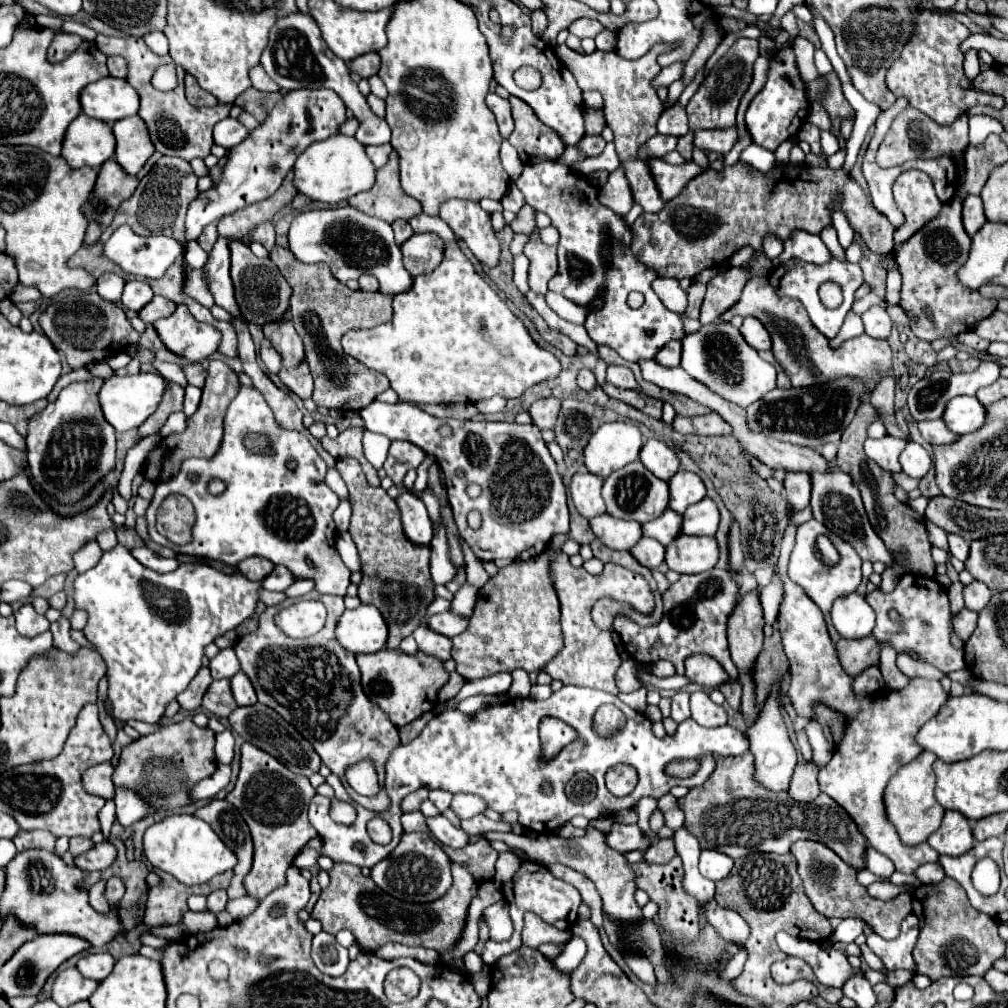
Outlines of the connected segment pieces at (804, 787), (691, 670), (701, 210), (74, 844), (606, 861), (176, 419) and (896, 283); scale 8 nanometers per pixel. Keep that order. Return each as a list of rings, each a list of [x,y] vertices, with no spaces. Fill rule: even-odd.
[[[799,761],[795,767],[795,773],[791,777],[789,793],[793,799],[815,799],[821,789],[819,789],[819,765],[813,761]]]
[[[701,653],[687,657],[685,675],[693,683],[699,683],[705,687],[717,687],[729,679],[727,671],[719,665],[717,659],[709,657],[709,655],[701,655]]]
[[[739,161],[723,171],[705,169],[701,177],[691,179],[683,193],[671,199],[659,213],[643,213],[633,223],[633,255],[651,265],[661,277],[691,279],[703,269],[723,263],[747,245],[763,251],[763,237],[767,233],[783,243],[795,229],[819,235],[831,225],[837,195],[843,197],[839,209],[847,215],[853,231],[867,249],[879,255],[891,253],[895,249],[891,223],[873,207],[849,171],[811,165],[773,165],[769,173],[761,173]]]
[[[75,837],[75,839],[71,839],[71,845],[69,845],[69,851],[71,851],[71,855],[73,857],[77,857],[79,853],[83,853],[83,851],[89,851],[91,847],[93,847],[95,843],[91,841],[91,839],[83,839],[83,837]]]
[[[587,827],[587,835],[579,837],[579,839],[561,839],[557,835],[535,837],[535,835],[517,835],[517,833],[499,833],[499,831],[487,831],[487,833],[483,833],[483,839],[487,839],[487,841],[497,839],[497,841],[507,843],[509,847],[521,849],[523,853],[527,853],[527,857],[531,861],[537,861],[545,867],[551,863],[561,863],[561,865],[567,865],[567,867],[587,875],[595,883],[595,887],[603,899],[603,911],[621,923],[633,923],[643,917],[641,907],[633,899],[635,891],[637,891],[637,883],[635,883],[635,873],[633,873],[631,865],[627,863],[623,853],[619,853],[607,845],[605,835],[599,833],[597,829]]]
[[[173,413],[173,415],[167,419],[165,427],[161,429],[161,437],[177,435],[177,433],[185,431],[185,425],[187,425],[187,417],[185,417],[185,413]]]
[[[889,271],[887,273],[887,303],[889,305],[899,305],[899,289],[901,289],[901,273]]]

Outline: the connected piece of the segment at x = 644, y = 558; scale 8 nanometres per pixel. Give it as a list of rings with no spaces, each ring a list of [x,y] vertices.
[[[641,537],[641,541],[631,549],[631,555],[645,567],[655,569],[665,561],[665,547],[651,537]]]

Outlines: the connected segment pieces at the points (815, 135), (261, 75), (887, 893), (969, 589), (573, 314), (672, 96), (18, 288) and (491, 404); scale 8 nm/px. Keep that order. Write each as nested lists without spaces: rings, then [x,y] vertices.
[[[813,125],[811,127],[803,127],[797,137],[811,145],[811,153],[821,155],[821,143],[819,143],[819,129],[817,127],[813,127]]]
[[[261,65],[251,69],[251,83],[259,91],[279,91],[279,85],[275,81],[271,81],[271,77],[267,77],[267,73]]]
[[[891,881],[885,883],[873,883],[867,887],[869,895],[875,899],[895,899],[899,893],[913,889],[913,885],[893,885]]]
[[[975,581],[965,587],[965,607],[971,611],[983,611],[991,601],[991,589],[981,581]]]
[[[547,291],[545,299],[547,299],[547,305],[549,305],[561,319],[565,319],[565,321],[585,323],[587,315],[589,315],[585,307],[581,307],[581,305],[577,305],[577,303],[573,303],[573,301],[569,301],[567,297],[563,297],[563,295],[555,293],[555,291]]]
[[[677,79],[673,85],[669,85],[669,103],[665,103],[665,109],[669,109],[679,99],[679,95],[683,93],[683,89],[685,89],[683,79]]]
[[[17,283],[17,285],[15,285],[15,289],[11,291],[9,299],[11,299],[13,303],[23,303],[23,301],[37,301],[37,299],[41,299],[41,293],[39,293],[35,287],[25,287],[25,285]]]
[[[491,397],[487,401],[479,401],[475,403],[475,407],[481,411],[481,413],[499,413],[505,409],[505,399],[503,397]]]

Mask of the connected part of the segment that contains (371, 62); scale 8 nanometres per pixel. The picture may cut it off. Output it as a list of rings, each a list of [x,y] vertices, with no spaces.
[[[367,53],[367,55],[361,55],[361,57],[353,59],[353,61],[349,63],[349,69],[367,79],[367,77],[371,77],[371,75],[377,75],[379,65],[381,65],[379,55],[377,55],[377,53]]]

